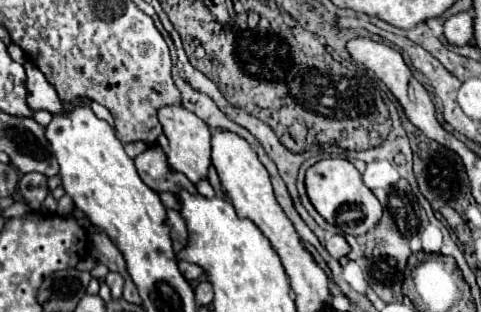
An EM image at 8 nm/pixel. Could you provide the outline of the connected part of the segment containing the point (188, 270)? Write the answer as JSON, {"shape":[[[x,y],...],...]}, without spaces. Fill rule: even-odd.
{"shape":[[[180,261],[178,267],[180,267],[182,275],[184,275],[188,281],[196,281],[196,279],[200,279],[202,273],[204,273],[204,269],[202,269],[200,265],[196,265],[196,263],[188,263],[188,261]]]}

